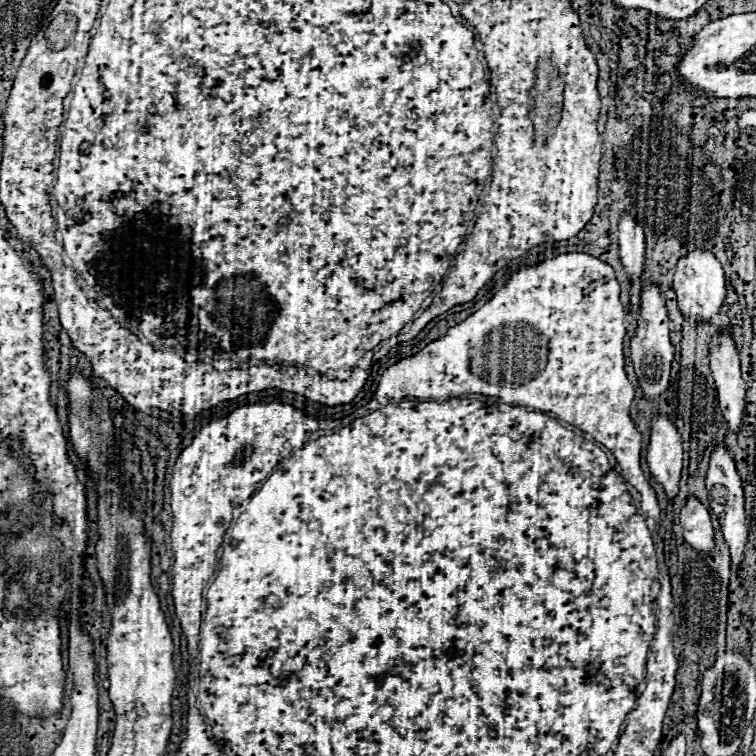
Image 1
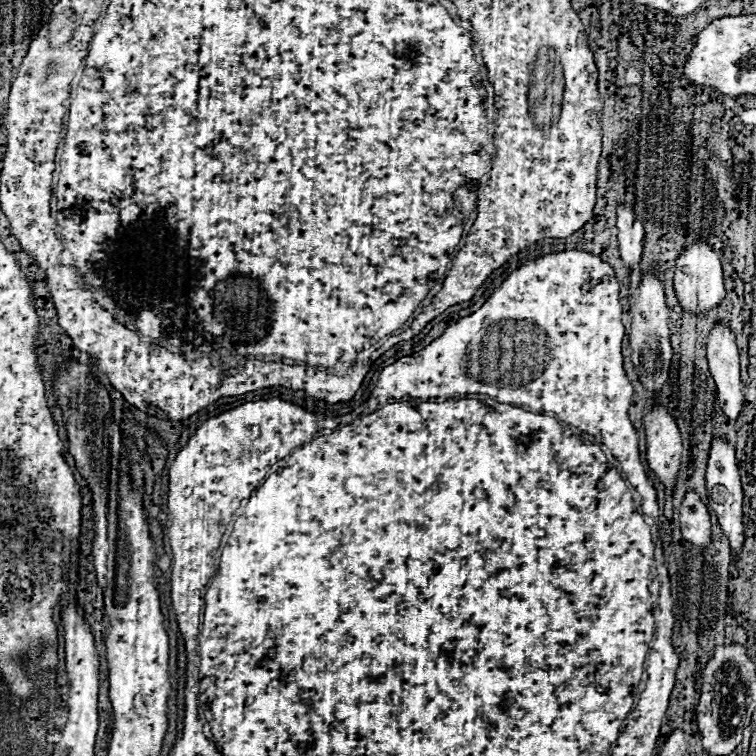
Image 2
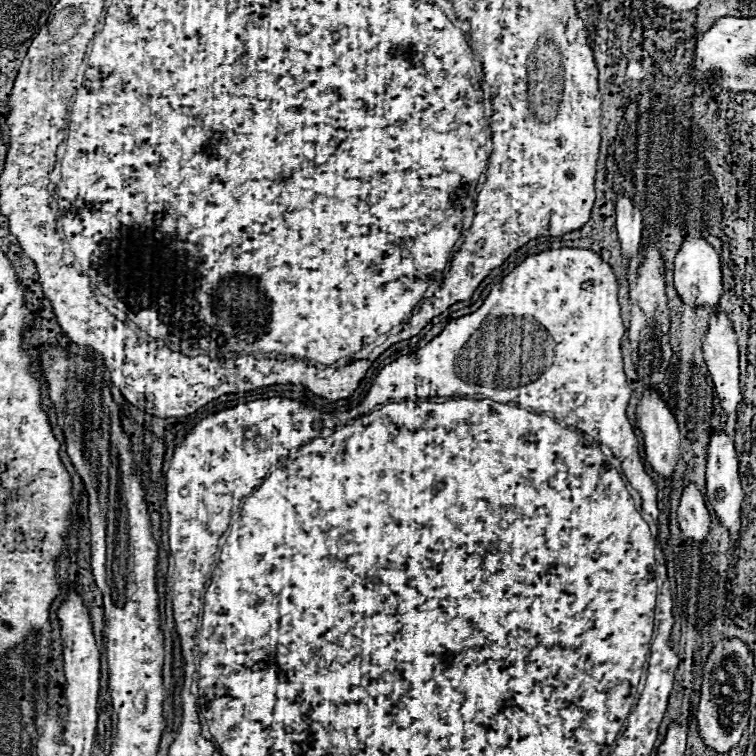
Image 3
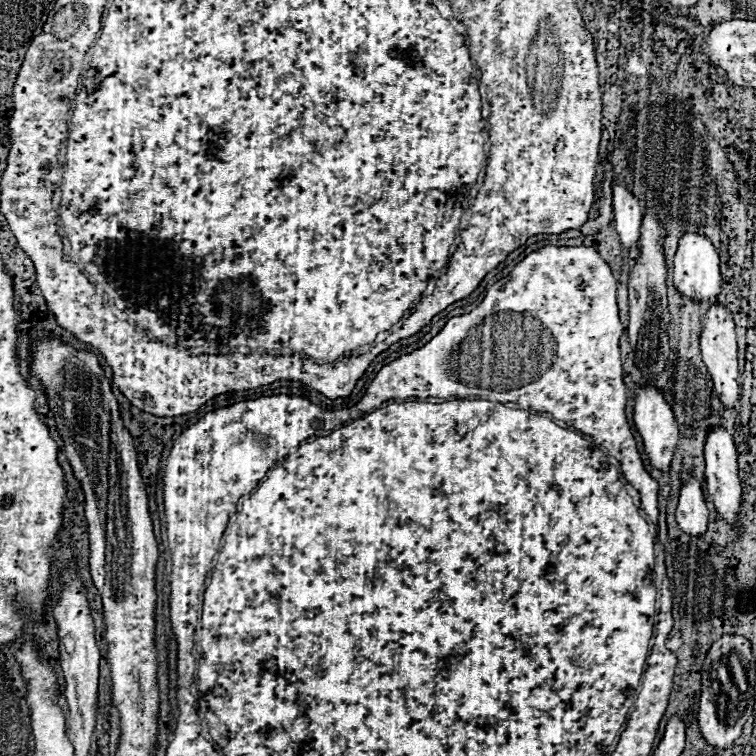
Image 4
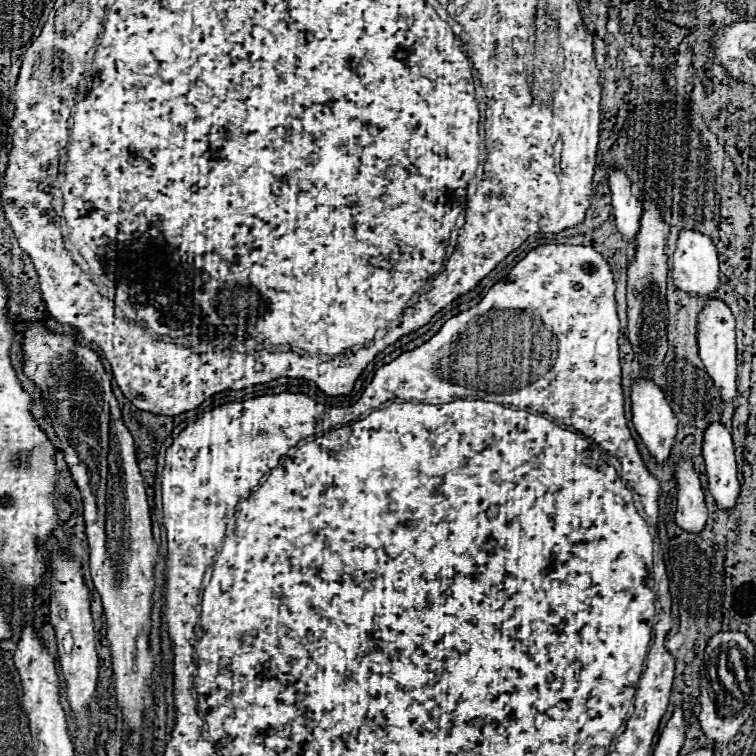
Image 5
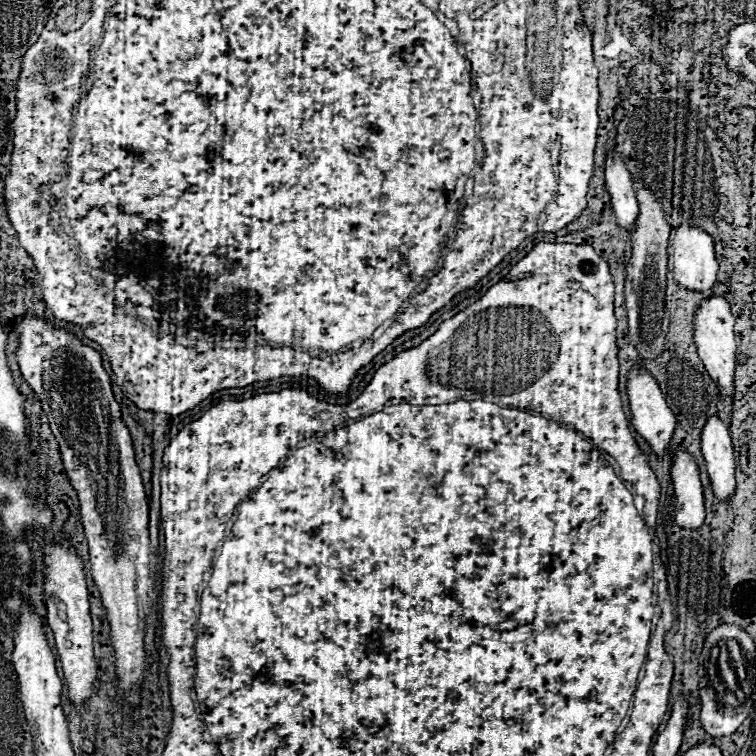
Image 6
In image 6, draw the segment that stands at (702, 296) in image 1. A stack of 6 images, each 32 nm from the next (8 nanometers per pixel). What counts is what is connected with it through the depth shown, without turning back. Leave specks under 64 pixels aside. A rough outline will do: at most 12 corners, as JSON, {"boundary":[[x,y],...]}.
{"boundary":[[682,224],[674,238],[674,280],[710,292],[718,262],[712,236]]}

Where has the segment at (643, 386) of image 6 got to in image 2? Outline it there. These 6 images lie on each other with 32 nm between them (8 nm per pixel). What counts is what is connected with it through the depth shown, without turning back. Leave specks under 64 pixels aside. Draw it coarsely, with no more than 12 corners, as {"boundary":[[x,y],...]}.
{"boundary":[[654,400],[644,418],[646,460],[668,494],[680,470],[682,438]]}

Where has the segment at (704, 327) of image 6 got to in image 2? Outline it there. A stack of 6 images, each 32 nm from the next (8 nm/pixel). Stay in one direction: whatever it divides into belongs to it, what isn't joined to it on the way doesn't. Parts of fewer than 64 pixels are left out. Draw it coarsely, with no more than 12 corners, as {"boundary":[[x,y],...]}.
{"boundary":[[716,324],[706,344],[718,404],[736,424],[744,408],[732,330]]}

